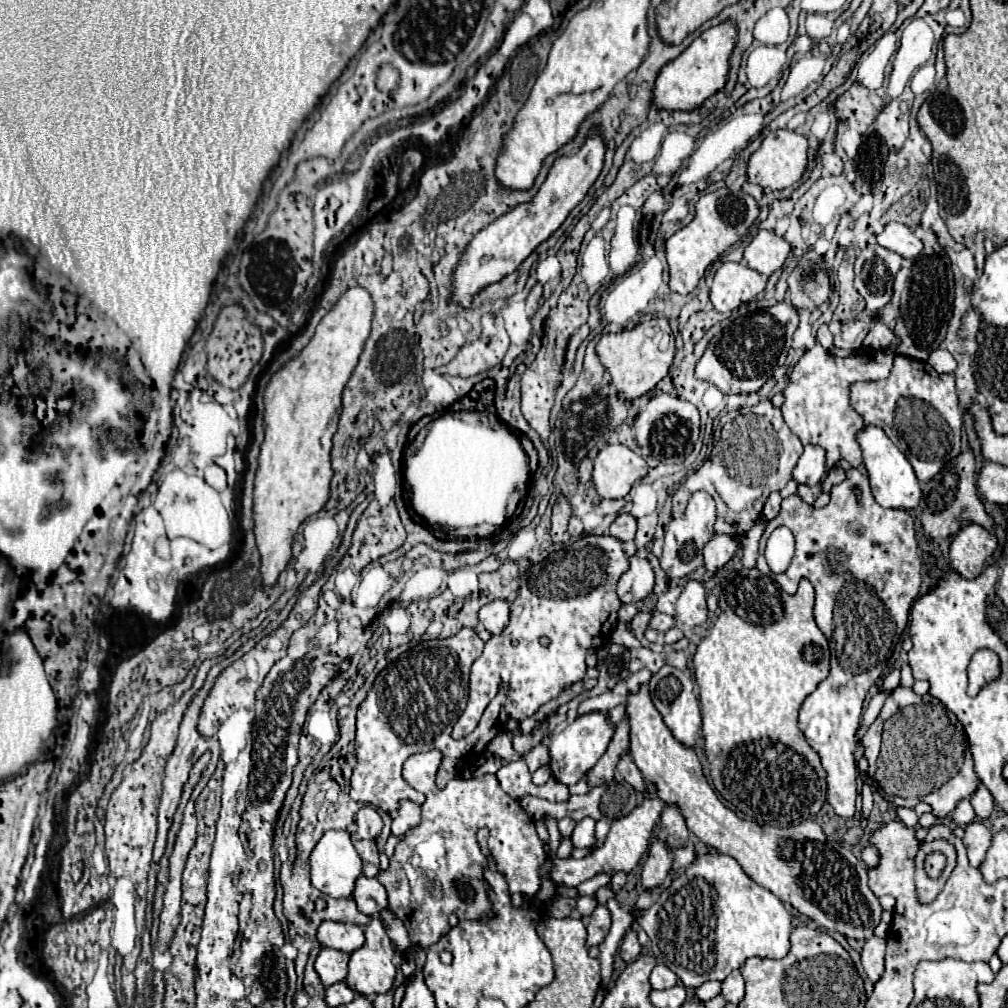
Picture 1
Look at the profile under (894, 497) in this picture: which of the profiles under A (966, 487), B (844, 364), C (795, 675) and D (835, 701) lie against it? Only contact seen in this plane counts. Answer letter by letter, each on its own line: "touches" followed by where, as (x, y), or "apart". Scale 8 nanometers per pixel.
A: touches (922, 495)
B: touches (858, 444)
C: apart
D: touches (876, 500)

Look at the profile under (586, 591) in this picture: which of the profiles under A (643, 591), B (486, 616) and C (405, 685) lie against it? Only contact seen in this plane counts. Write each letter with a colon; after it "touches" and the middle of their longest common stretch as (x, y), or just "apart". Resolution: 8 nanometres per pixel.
A: touches (618, 582)
B: touches (507, 623)
C: touches (466, 701)

